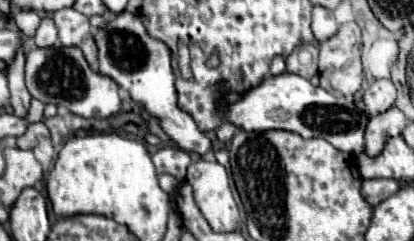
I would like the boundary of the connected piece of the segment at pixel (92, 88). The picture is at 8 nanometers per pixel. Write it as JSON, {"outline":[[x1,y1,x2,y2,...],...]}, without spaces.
{"outline":[[34,47,26,55,26,87,32,97,42,103,64,105,72,113,80,117,108,119,120,111,122,99,118,93,116,81,106,75,94,73,86,63,84,55,76,47,60,47,60,49,38,49]]}

